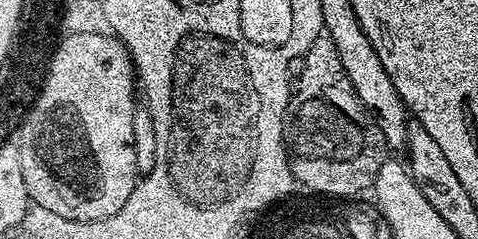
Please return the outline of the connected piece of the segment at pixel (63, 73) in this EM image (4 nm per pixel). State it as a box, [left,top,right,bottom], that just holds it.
[18,33,138,220]

